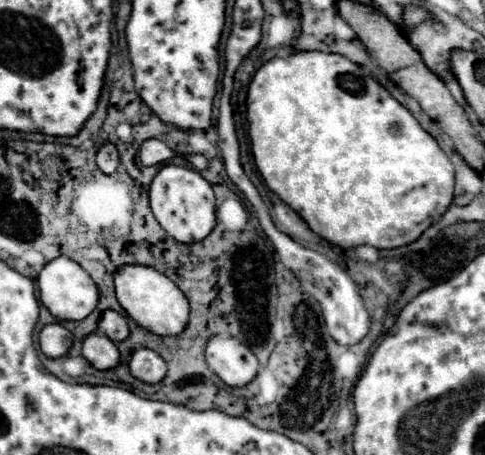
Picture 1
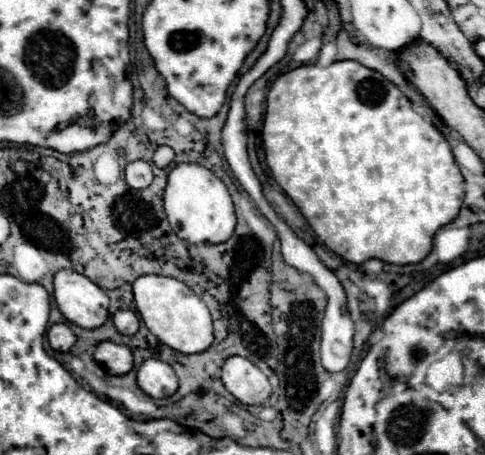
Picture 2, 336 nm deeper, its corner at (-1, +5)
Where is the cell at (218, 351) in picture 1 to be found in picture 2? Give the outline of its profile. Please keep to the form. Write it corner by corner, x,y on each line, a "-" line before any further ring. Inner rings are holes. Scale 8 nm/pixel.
240,356
228,358
228,362
224,362
222,382
226,390
246,406
262,404
272,392
272,386
266,374
260,372
252,362

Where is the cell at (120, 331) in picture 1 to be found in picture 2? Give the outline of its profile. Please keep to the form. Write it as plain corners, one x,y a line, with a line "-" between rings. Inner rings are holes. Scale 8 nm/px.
118,310
118,312
112,316
112,320
114,320
114,324
116,324
116,328
118,328
120,334
132,336
132,334
138,332
140,322
138,322
138,316
136,316
132,310

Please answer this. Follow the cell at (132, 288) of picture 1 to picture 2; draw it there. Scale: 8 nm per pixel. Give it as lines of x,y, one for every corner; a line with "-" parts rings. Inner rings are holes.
140,276
134,282
134,302
146,328
166,346
182,354
200,354
214,342
212,316
206,304
180,280
166,276

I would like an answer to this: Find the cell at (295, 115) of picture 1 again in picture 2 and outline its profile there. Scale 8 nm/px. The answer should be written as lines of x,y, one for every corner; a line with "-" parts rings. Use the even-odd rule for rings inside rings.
344,60
344,62
334,62
326,68
318,66
318,64
308,64
308,66
300,66
296,70
282,74
272,84
272,88
266,96
266,116
264,116
262,140
264,140
264,150
266,150
266,162
274,174
274,180
290,196
290,200
300,208
300,212
308,220
314,234
334,254
338,254
340,258
354,262
354,264
362,264
370,258
378,258
382,262
400,264
400,266
422,262
432,250
432,238
434,238
436,230
444,224
450,224
458,216
462,200
464,200
464,178
460,174
458,164
454,162
454,156
452,156
452,150
450,150
450,144
446,142
446,138
412,108
410,100
396,88
396,84
386,80
380,72
370,70
358,62

